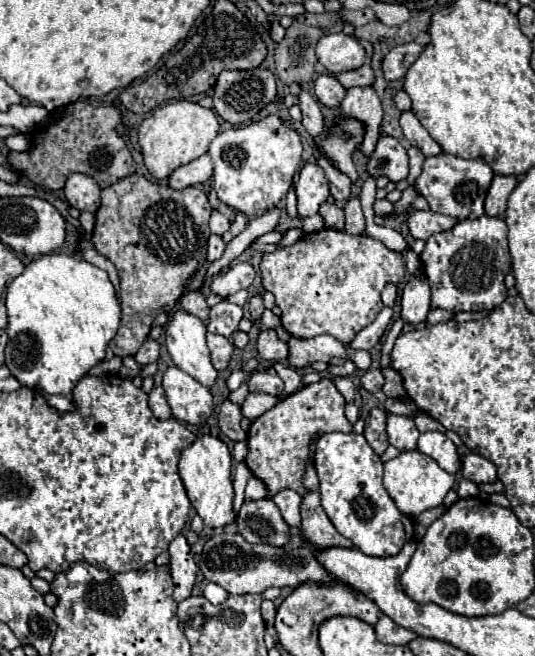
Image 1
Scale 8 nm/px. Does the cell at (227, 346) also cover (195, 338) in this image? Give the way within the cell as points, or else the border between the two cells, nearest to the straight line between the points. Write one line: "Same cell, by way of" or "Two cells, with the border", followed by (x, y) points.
Two cells, with the border (208, 332), (206, 340), (210, 351), (211, 363), (218, 372)

